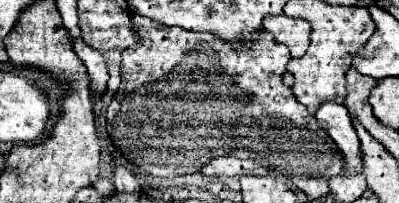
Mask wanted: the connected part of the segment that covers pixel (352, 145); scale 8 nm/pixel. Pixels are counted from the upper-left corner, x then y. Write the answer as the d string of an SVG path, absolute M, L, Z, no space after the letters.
M325 102L317 114L317 124L327 130L331 140L337 144L341 156L343 156L343 174L353 176L363 172L363 158L361 158L361 142L357 138L357 132L351 124L349 112L345 104Z

